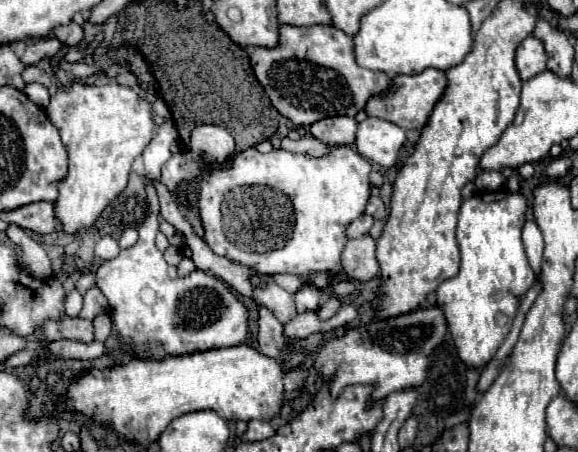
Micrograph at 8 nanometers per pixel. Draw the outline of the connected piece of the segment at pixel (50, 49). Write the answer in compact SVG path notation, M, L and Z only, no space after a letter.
M49 39L49 41L35 41L31 45L27 45L21 63L23 65L37 65L43 57L53 57L57 55L57 51L61 49L61 43L57 39Z

